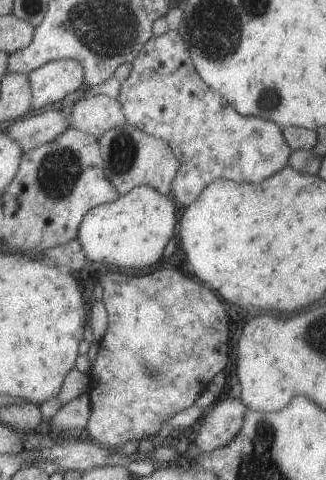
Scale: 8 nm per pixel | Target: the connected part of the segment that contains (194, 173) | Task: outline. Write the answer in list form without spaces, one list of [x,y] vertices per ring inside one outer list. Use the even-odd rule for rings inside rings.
[[[168,30],[166,33],[150,39],[150,41],[148,41],[148,43],[146,43],[143,47],[142,53],[140,53],[140,55],[138,55],[135,61],[131,64],[133,67],[131,74],[123,83],[120,93],[120,100],[127,111],[128,123],[131,126],[136,126],[140,131],[146,132],[148,135],[163,139],[166,143],[168,143],[168,145],[170,145],[171,150],[180,162],[179,173],[176,174],[174,179],[171,194],[172,197],[180,203],[181,207],[184,207],[184,209],[191,206],[192,203],[198,199],[200,192],[214,180],[222,178],[223,180],[234,180],[235,182],[242,183],[248,182],[256,185],[257,183],[262,183],[262,181],[268,179],[270,175],[273,176],[276,171],[280,171],[289,165],[289,157],[291,156],[292,149],[284,137],[283,128],[273,121],[266,121],[266,119],[258,117],[258,115],[242,115],[244,107],[240,107],[240,103],[238,103],[238,101],[236,101],[236,103],[232,103],[228,97],[224,97],[224,86],[222,86],[222,93],[218,93],[216,90],[213,90],[212,87],[210,87],[197,72],[191,58],[191,50],[187,46],[186,40],[180,35],[178,30]]]

